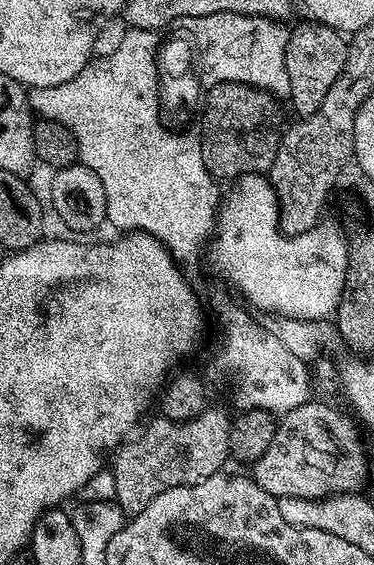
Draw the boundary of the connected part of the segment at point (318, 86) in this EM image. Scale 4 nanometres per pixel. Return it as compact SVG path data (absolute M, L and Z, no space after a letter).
M307 20L307 25L298 25L289 30L290 38L286 44L286 66L290 84L289 100L294 100L294 109L299 118L305 119L318 110L324 103L324 95L336 83L344 71L348 41L337 29L322 25L316 20Z

